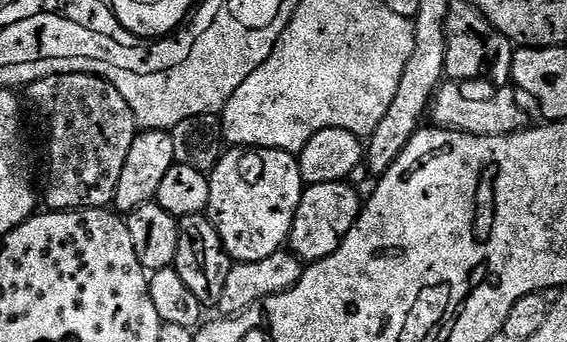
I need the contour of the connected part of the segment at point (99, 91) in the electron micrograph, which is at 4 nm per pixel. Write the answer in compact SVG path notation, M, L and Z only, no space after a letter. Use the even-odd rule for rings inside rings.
M74 72L36 80L24 93L46 126L45 210L109 208L136 134L134 117L124 98L105 79Z

